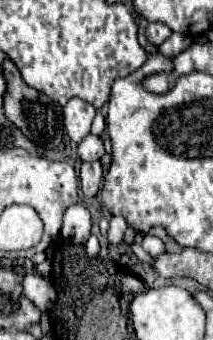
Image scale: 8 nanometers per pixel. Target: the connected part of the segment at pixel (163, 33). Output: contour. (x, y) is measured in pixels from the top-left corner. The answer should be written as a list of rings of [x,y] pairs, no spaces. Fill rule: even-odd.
[[[150,23],[148,27],[146,27],[146,39],[148,39],[148,43],[152,43],[152,45],[160,45],[164,39],[168,39],[172,35],[172,31],[168,29],[168,25],[164,25],[164,23]]]

